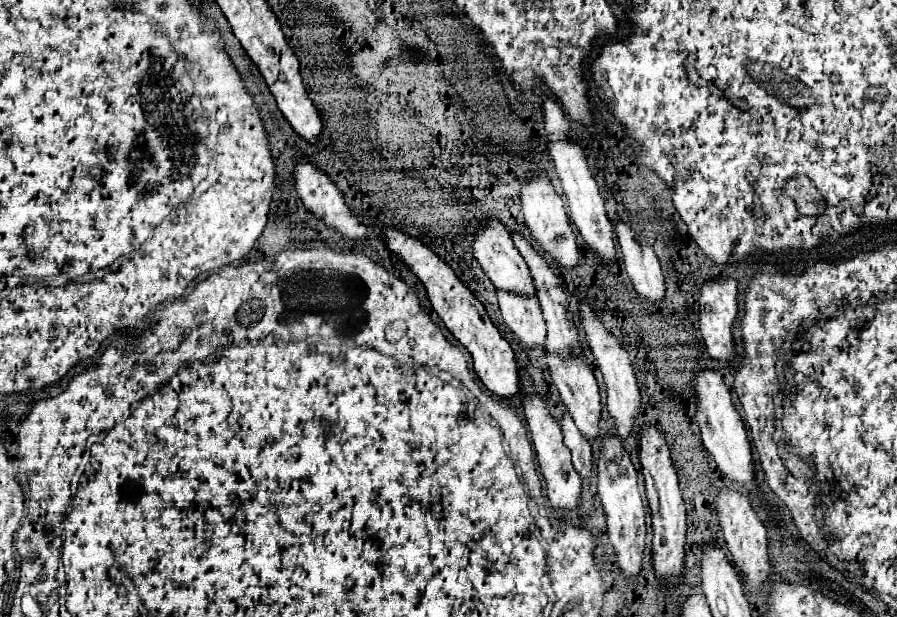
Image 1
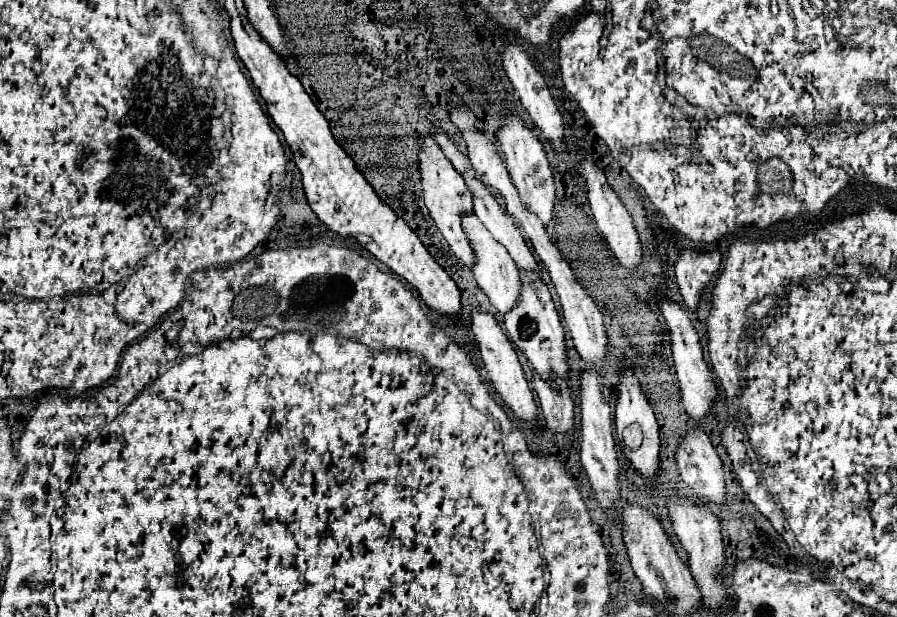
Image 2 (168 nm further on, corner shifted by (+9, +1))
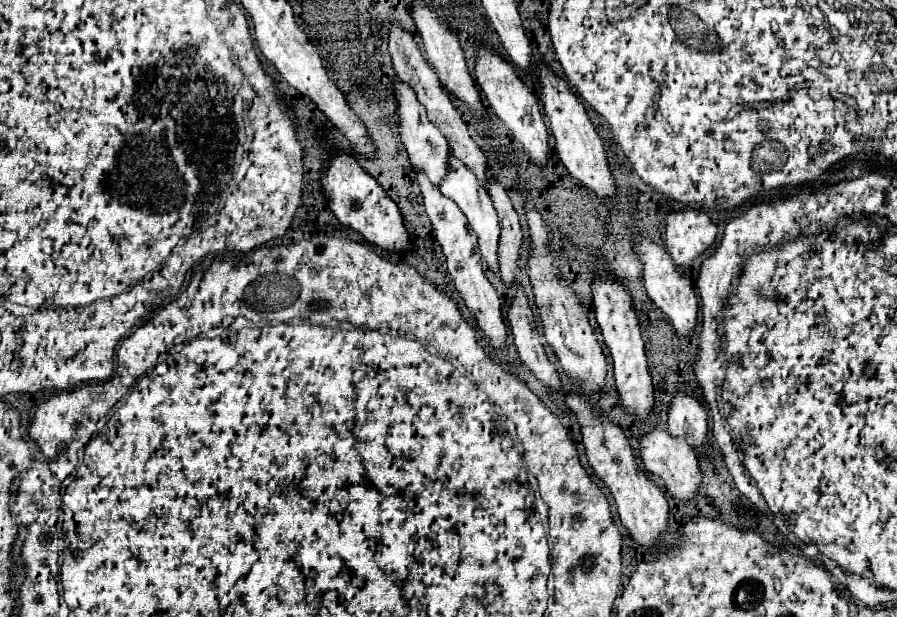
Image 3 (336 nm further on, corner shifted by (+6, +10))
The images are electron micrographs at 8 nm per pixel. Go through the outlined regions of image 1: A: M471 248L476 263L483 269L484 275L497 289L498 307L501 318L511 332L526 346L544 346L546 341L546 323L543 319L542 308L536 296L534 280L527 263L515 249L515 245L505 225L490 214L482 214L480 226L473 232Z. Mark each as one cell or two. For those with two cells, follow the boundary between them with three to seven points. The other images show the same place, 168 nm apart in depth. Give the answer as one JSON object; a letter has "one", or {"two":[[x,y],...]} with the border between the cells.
{"A":{"two":[[497,289],[509,290],[512,293],[521,295],[535,295]]}}

